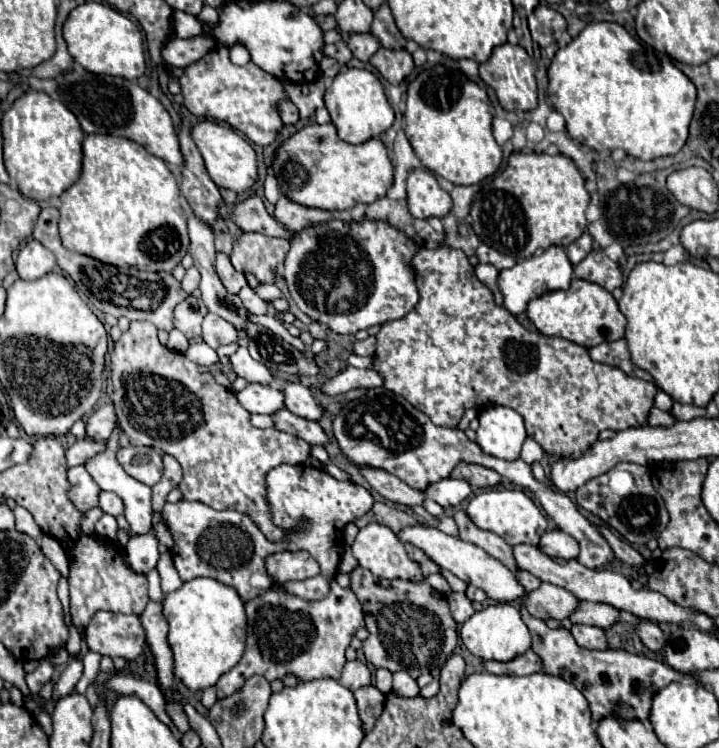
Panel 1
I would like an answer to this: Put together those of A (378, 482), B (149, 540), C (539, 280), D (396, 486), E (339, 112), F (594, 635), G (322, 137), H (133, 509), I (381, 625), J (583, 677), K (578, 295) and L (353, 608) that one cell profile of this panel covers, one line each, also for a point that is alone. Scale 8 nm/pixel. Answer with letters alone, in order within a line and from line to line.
A D
B
C
E
F
G
H
I
J
K
L

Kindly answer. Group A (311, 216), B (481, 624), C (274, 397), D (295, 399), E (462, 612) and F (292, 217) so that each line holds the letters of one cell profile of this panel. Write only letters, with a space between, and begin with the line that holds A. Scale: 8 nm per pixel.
A F
B
C
D
E

